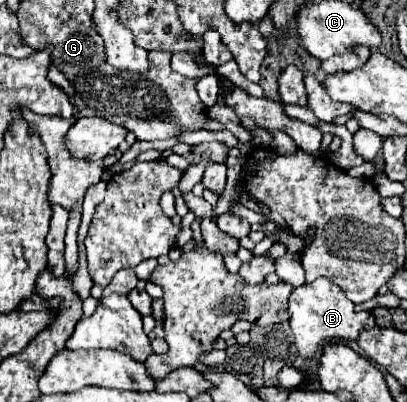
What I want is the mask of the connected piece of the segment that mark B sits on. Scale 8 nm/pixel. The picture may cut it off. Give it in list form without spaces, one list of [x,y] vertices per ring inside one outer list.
[[[317,278],[311,284],[295,288],[289,296],[287,310],[291,312],[289,324],[297,342],[297,350],[303,358],[311,358],[323,344],[337,340],[357,340],[359,332],[376,325],[372,312],[355,312],[355,304],[329,278]]]

